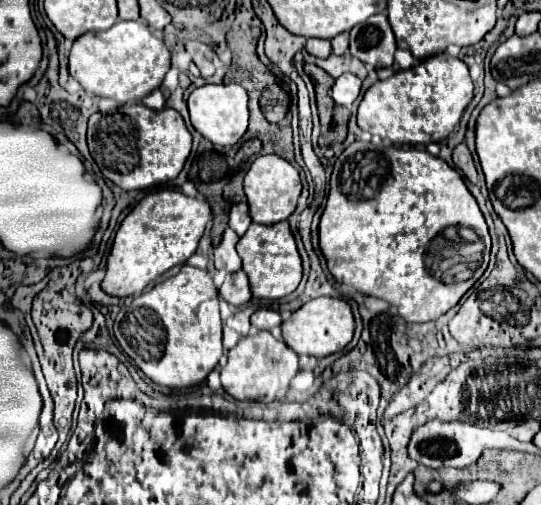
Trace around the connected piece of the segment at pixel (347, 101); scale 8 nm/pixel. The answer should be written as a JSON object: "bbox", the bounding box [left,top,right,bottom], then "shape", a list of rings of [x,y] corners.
{"bbox":[331,73,361,105],"shape":[[[345,73],[339,79],[335,79],[335,85],[331,89],[331,97],[339,105],[351,105],[361,93],[361,79],[353,73]]]}

